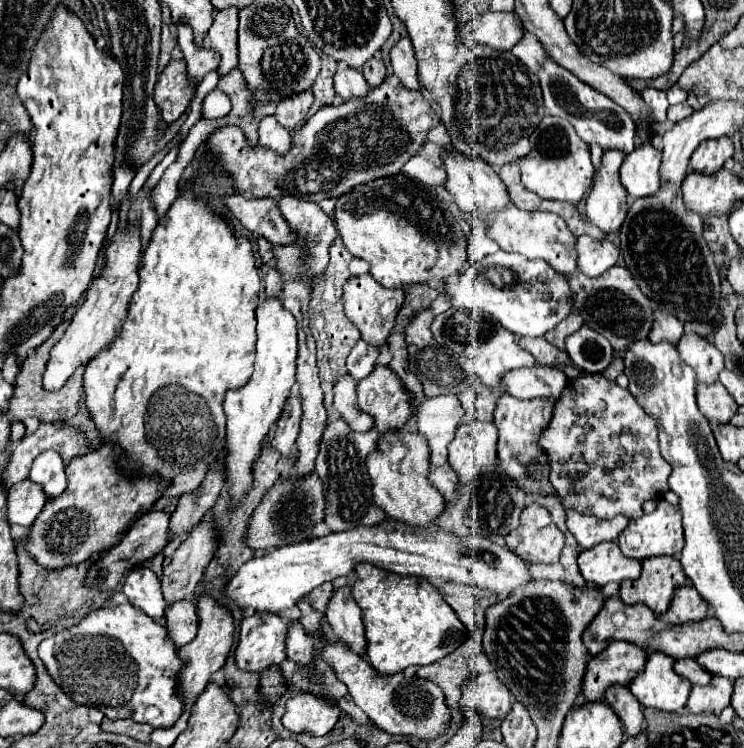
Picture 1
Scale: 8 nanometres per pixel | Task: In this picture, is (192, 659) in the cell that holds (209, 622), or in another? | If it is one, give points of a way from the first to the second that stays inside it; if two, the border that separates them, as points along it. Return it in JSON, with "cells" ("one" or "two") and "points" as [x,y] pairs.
{"cells":"one","points":[[200,641]]}

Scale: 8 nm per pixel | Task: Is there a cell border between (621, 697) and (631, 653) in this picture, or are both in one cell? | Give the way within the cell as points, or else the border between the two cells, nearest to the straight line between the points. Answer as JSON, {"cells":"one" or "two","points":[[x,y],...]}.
{"cells":"two","points":[[603,700],[605,690],[607,690],[609,686],[623,685],[629,687]]}

